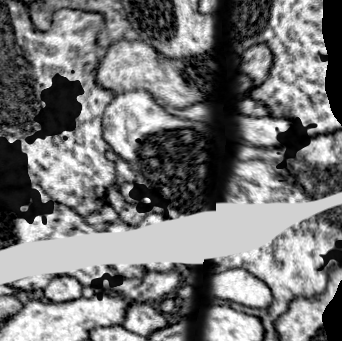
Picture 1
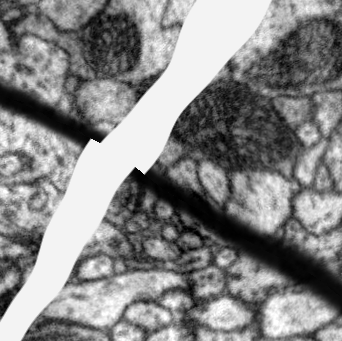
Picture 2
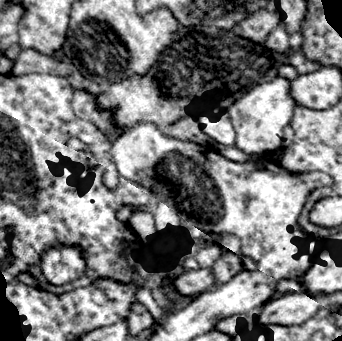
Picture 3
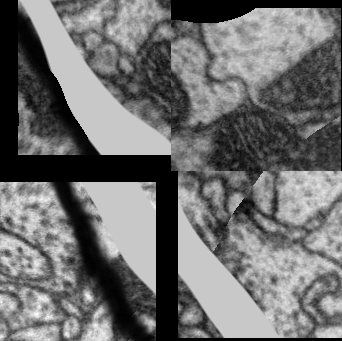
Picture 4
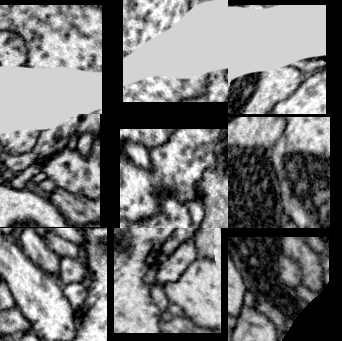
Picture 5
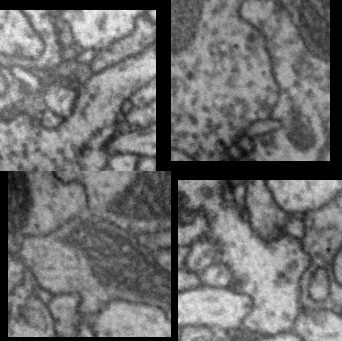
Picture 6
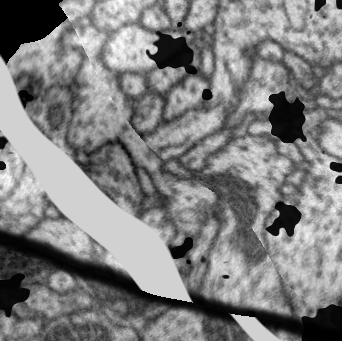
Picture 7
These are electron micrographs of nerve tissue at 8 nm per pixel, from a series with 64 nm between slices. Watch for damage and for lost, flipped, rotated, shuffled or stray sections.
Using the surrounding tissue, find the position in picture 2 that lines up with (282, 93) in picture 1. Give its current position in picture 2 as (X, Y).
(339, 162)

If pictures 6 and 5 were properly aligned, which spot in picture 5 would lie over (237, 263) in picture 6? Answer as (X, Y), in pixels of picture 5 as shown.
(102, 302)

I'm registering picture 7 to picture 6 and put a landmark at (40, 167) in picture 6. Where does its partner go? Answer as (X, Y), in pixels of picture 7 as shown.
(284, 0)

